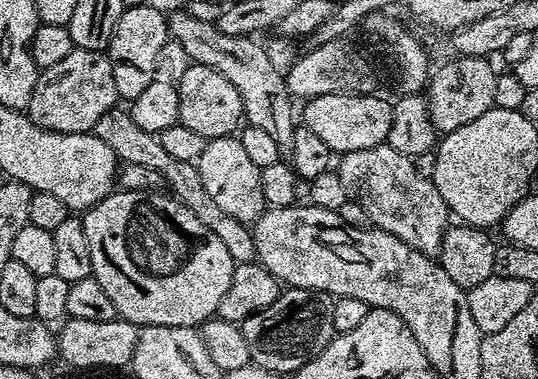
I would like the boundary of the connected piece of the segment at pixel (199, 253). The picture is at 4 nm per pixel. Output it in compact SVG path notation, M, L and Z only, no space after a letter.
M116 189L111 195L107 195L102 201L98 201L96 205L83 212L82 218L86 229L86 242L90 244L92 278L98 281L98 285L102 285L102 289L106 289L110 301L114 301L114 309L119 318L125 319L127 323L135 323L137 328L153 327L154 325L199 328L201 323L215 316L218 301L222 301L222 297L226 294L226 288L230 286L230 277L234 277L234 269L237 264L230 257L226 245L222 245L221 239L215 233L210 233L210 229L206 229L206 225L202 225L202 221L198 221L198 217L194 217L194 213L190 213L190 209L186 209L186 205L182 205L179 199L163 190L121 191Z

